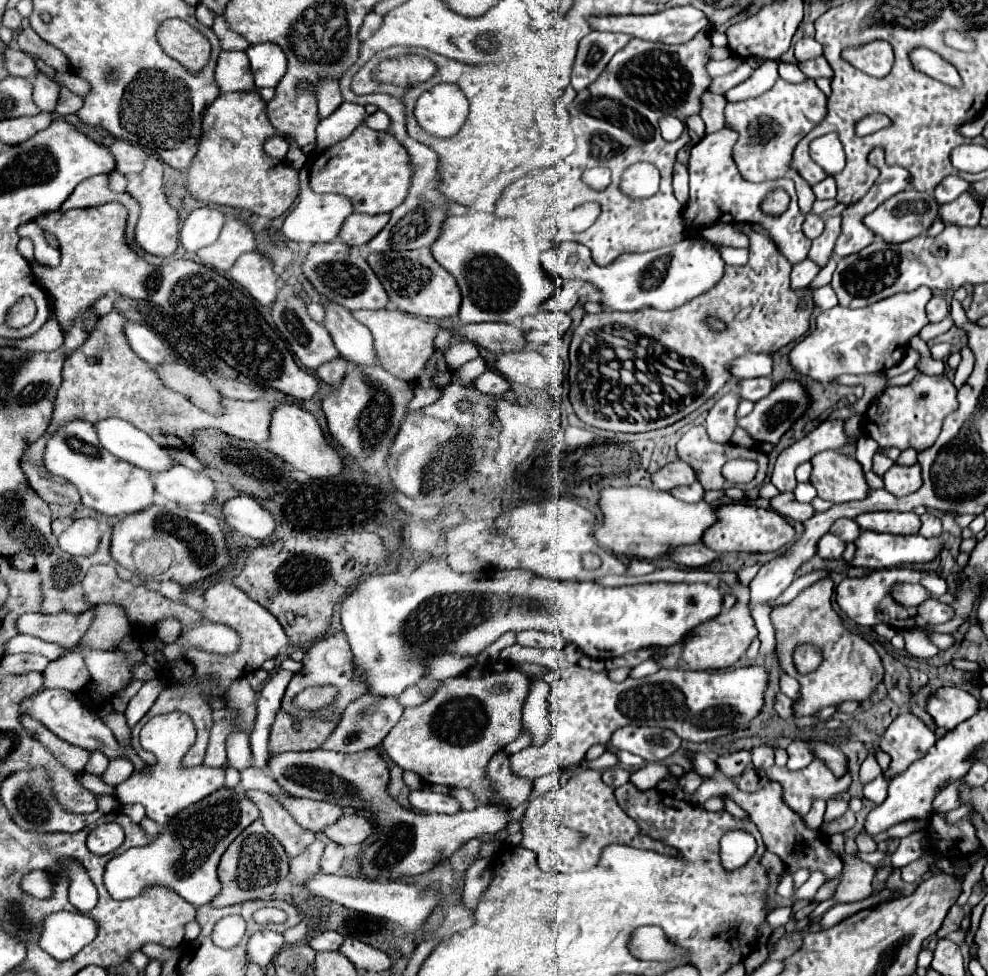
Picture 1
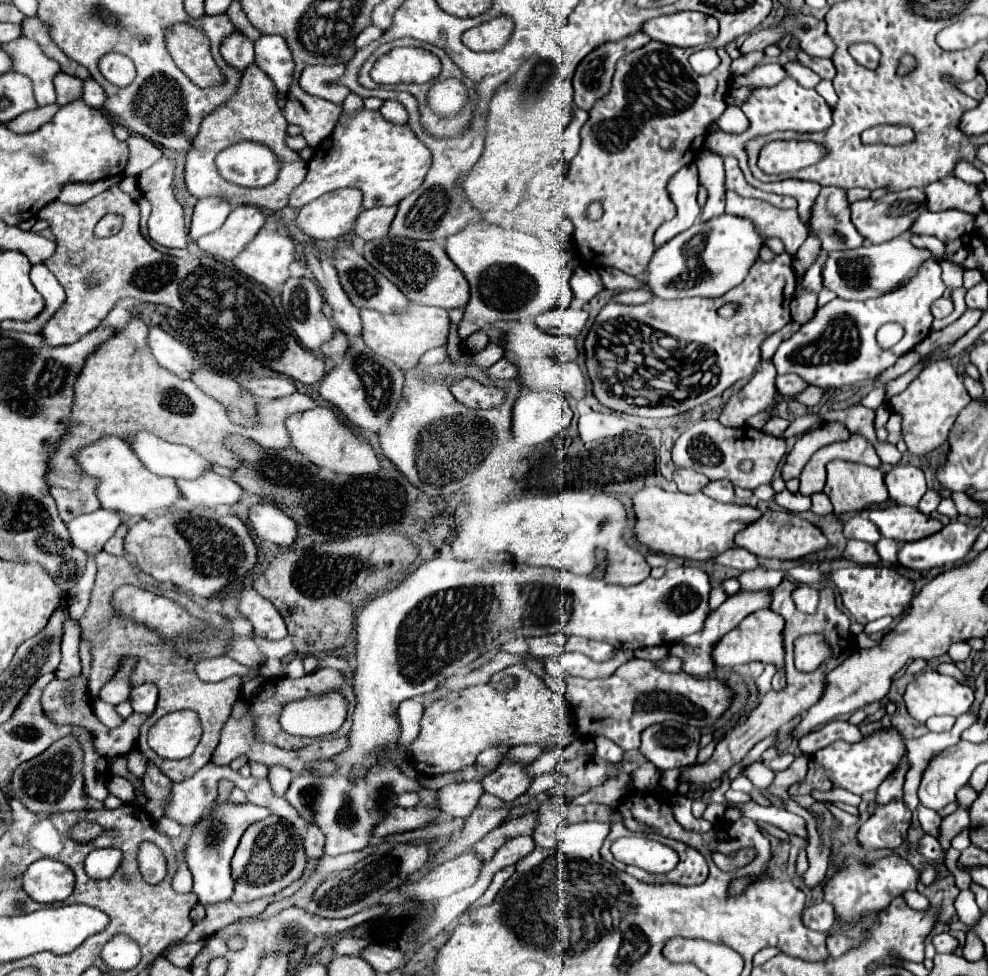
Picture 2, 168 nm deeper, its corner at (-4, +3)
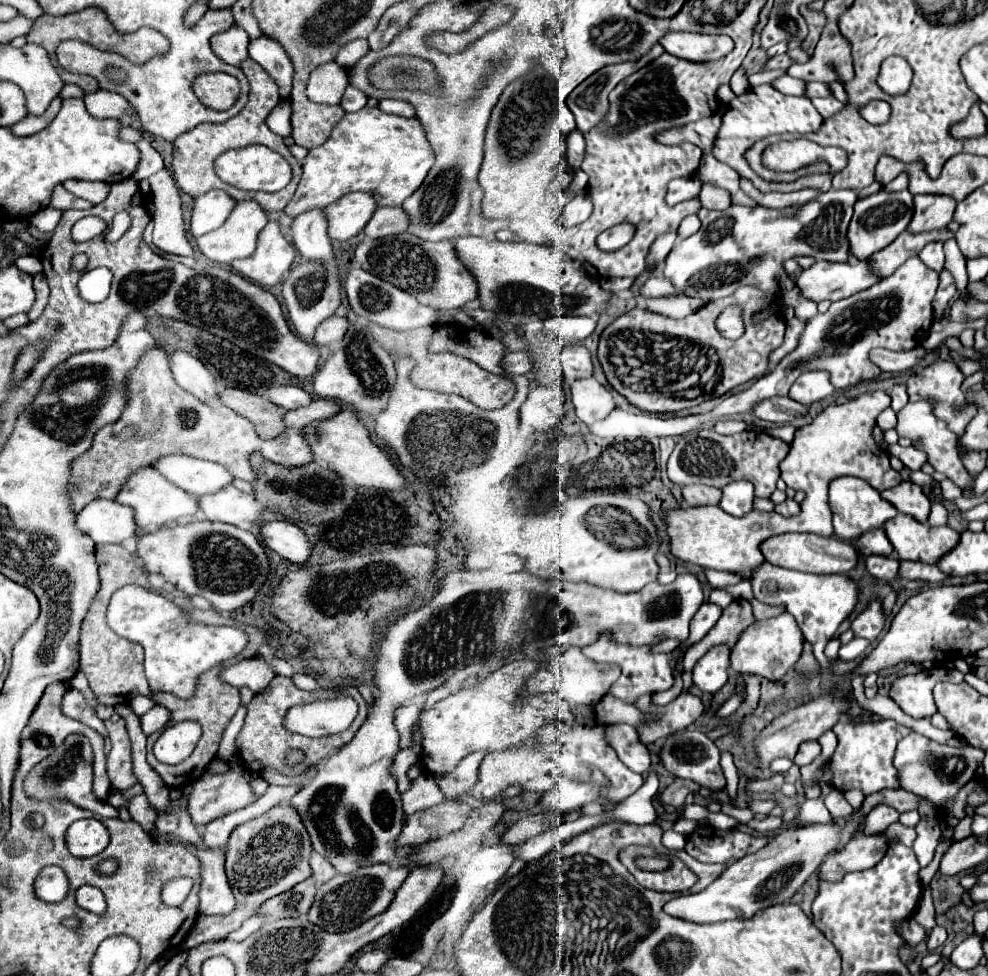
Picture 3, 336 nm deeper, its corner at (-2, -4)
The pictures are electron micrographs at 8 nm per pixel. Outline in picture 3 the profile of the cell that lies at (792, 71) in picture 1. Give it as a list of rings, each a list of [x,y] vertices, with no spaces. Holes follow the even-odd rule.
[[[807,82],[805,86],[807,86],[807,90],[805,90],[807,98],[815,98],[815,96],[831,96],[829,86],[823,84],[823,82]]]

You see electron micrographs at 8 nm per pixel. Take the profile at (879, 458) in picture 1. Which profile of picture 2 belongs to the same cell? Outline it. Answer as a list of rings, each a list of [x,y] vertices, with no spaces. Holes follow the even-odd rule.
[[[891,413],[889,421],[887,421],[887,429],[889,429],[889,443],[897,443],[901,439],[901,417],[899,413]]]

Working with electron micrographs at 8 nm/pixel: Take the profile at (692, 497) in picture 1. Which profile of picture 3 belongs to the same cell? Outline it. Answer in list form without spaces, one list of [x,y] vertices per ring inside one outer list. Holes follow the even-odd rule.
[[[733,482],[723,488],[719,506],[731,516],[743,516],[751,510],[753,504],[753,486],[747,482]]]

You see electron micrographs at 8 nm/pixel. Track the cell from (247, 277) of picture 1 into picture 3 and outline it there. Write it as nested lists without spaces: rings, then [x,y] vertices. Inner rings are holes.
[[[269,222],[257,240],[253,256],[245,260],[233,260],[233,270],[255,284],[271,288],[279,284],[291,270],[295,258],[293,244],[281,234],[277,222]]]

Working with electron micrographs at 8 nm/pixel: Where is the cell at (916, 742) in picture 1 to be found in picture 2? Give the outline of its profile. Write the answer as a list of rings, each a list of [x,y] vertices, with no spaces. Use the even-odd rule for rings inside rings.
[[[907,757],[903,759],[903,763],[899,765],[899,769],[895,771],[893,779],[889,779],[889,783],[883,781],[883,785],[877,789],[877,797],[875,797],[875,803],[877,805],[885,805],[885,803],[891,803],[891,801],[903,799],[905,773],[907,773]]]

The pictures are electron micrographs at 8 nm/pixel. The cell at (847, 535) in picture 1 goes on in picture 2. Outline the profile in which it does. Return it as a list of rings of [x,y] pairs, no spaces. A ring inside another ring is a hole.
[[[859,513],[859,515],[851,517],[845,523],[843,535],[847,539],[859,539],[859,541],[867,541],[867,543],[877,543],[881,539],[879,529],[875,529],[875,523],[871,523],[867,513]]]

